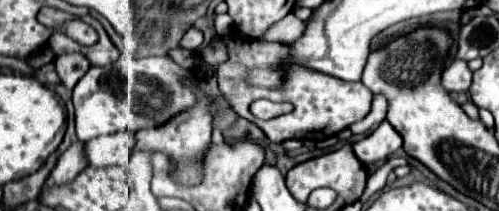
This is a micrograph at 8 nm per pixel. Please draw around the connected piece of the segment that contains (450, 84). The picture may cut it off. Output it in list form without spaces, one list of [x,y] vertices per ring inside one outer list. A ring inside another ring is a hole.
[[[453,61],[441,75],[441,87],[445,87],[447,93],[451,91],[467,91],[471,85],[471,71],[465,61]]]

